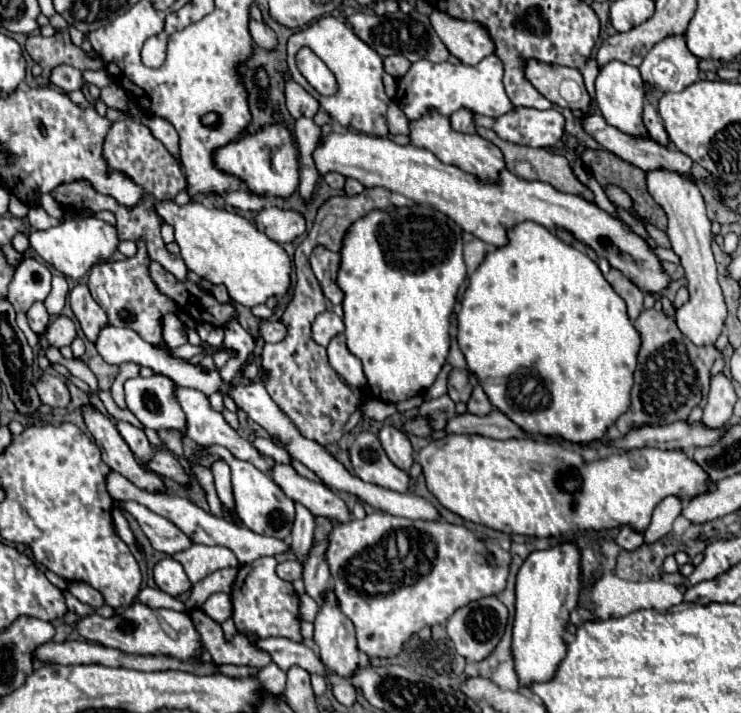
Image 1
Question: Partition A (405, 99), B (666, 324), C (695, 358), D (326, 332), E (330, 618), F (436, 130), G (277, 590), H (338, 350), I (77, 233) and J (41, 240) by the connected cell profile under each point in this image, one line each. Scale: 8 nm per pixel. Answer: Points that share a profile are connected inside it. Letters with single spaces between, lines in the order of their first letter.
A
B C
D
E
F
G
H
I J

